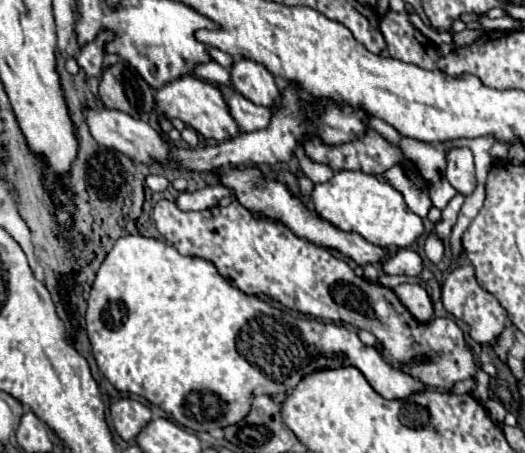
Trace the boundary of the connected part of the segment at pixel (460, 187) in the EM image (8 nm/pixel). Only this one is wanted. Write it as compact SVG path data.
M451 148L445 150L447 156L447 170L445 178L451 182L451 186L461 194L471 194L475 188L475 164L473 164L473 152L469 148Z

